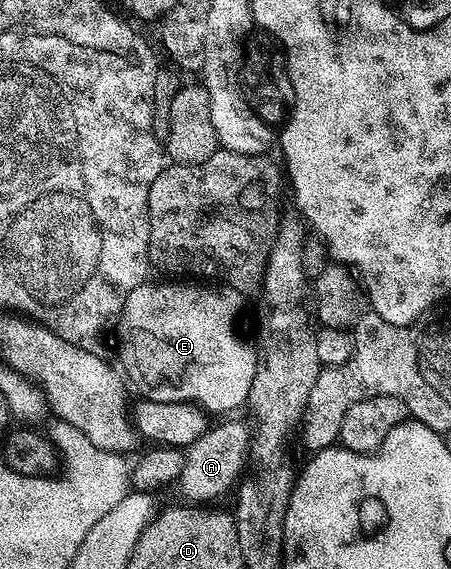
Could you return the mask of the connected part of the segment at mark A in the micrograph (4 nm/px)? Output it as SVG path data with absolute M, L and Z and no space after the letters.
M232 419L221 420L224 421L221 425L213 424L193 445L187 446L178 488L192 500L189 502L215 502L212 501L215 497L222 496L228 488L231 490L241 480L246 465L250 429L245 422L243 425L240 421L228 420Z

